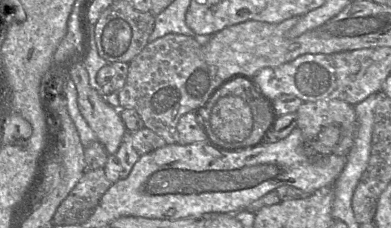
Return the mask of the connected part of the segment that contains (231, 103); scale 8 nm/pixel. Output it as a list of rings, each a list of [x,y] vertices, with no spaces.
[[[235,95],[220,98],[214,105],[204,130],[208,141],[226,150],[257,146],[264,138],[274,118],[273,109],[264,96],[256,100],[244,100]]]

